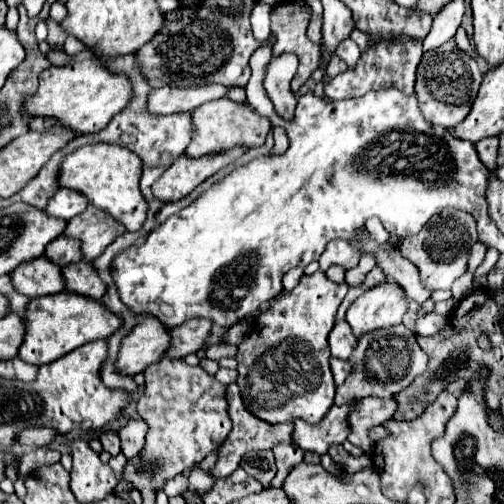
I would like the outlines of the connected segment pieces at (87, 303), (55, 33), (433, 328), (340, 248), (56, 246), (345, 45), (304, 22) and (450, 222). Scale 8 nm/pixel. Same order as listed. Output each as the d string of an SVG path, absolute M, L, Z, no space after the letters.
M67 291L37 297L27 303L25 315L25 339L19 347L19 359L31 365L47 365L75 347L81 347L83 343L107 339L119 329L119 319L111 315L101 303L91 303L91 299L79 299L79 295L67 295Z
M51 17L45 19L47 27L49 27L49 35L47 35L47 43L53 51L63 51L63 45L65 45L65 39L67 35L63 35L63 31L59 31L59 23Z
M429 313L429 315L421 315L421 317L417 317L415 319L415 327L413 327L413 333L415 335L435 335L439 329L441 329L441 325L445 323L445 317L441 317L441 315L433 315L433 313Z
M335 239L325 247L323 255L319 258L319 269L325 273L333 265L339 265L347 271L347 269L355 267L359 263L359 259L361 259L361 253L355 247L351 247L349 241Z
M59 237L59 239L53 239L47 249L45 249L45 257L51 259L55 265L59 267L65 267L69 263L77 263L81 261L81 251L79 251L79 241L77 239L71 239L71 237Z
M345 39L345 41L337 47L337 55L339 55L349 67L353 67L353 65L359 61L361 51L359 51L359 47L357 47L351 39Z
M281 1L275 5L271 13L271 31L277 35L277 43L273 45L273 55L295 53L299 57L297 75L291 81L291 89L297 91L311 73L319 67L319 45L311 43L307 37L309 15L301 11L295 1Z
M443 211L443 215L439 215L439 219L431 219L431 223L423 227L423 231L413 235L411 239L405 239L399 251L419 267L423 285L429 291L437 291L451 289L453 281L465 273L467 259L475 243L477 243L475 219L461 211Z

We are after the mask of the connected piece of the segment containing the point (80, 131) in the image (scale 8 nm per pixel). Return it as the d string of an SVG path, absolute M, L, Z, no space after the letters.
M85 57L81 61L69 61L63 67L45 69L39 75L37 91L23 101L23 113L27 117L55 119L75 135L89 135L101 131L111 121L111 115L117 115L129 99L131 85L123 75L111 75L99 59Z

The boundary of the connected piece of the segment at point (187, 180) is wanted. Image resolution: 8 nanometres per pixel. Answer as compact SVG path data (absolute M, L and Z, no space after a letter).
M233 147L219 155L207 155L207 159L183 159L181 155L151 187L153 197L159 201L179 201L217 171L235 163L243 153L243 147Z

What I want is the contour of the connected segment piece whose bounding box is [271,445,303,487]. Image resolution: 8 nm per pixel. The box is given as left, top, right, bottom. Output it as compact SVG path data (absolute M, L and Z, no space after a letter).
M277 445L273 449L273 455L275 455L275 461L277 461L277 475L275 479L271 481L271 487L281 487L283 479L289 475L289 471L303 461L303 451L299 451L297 447L293 445Z

